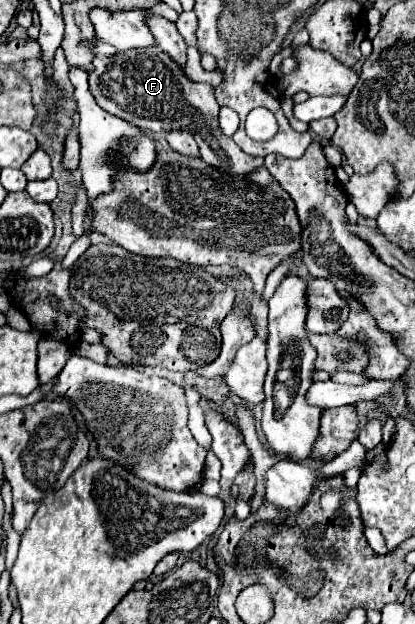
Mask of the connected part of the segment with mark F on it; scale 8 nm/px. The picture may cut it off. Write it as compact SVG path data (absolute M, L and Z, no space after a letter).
M159 45L145 47L145 49L129 49L129 55L117 53L111 57L93 57L91 61L93 71L89 73L89 89L101 109L107 113L121 117L139 129L145 129L149 133L163 133L163 131L189 131L195 141L199 143L201 157L205 163L213 169L219 169L225 175L231 177L247 177L255 173L259 167L263 167L263 157L253 157L247 153L241 153L241 149L235 145L235 141L227 135L223 135L219 127L219 105L215 101L213 89L207 83L197 83L187 77L183 67L173 61Z

